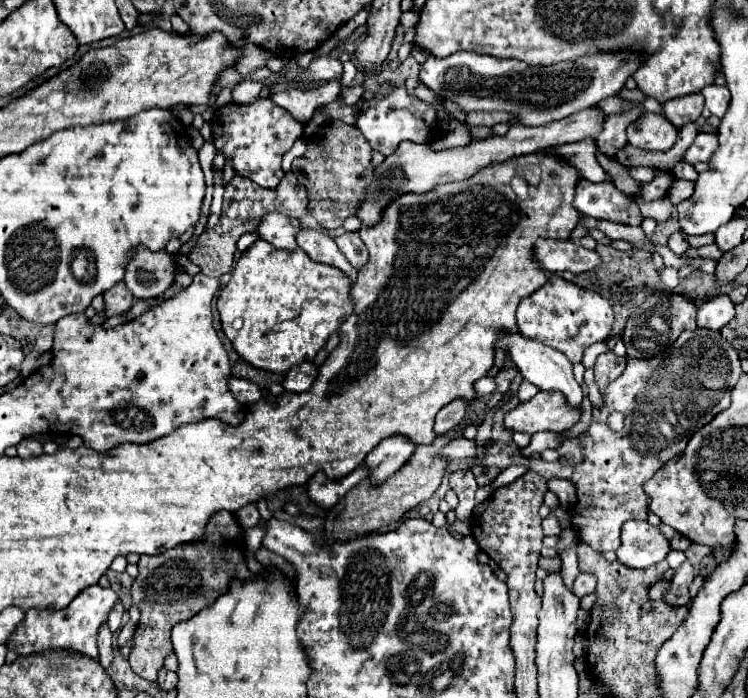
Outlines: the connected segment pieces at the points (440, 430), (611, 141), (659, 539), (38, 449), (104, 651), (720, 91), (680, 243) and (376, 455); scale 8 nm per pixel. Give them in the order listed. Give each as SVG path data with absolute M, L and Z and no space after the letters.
M454 400L452 404L446 404L436 414L436 424L434 424L436 434L444 434L444 432L456 428L462 422L466 410L468 410L468 400Z
M640 104L640 106L636 106L624 114L608 116L604 122L602 134L596 138L596 144L600 146L600 150L608 156L614 156L620 148L624 148L628 144L628 140L626 140L628 124L634 124L642 112L644 112L644 108Z
M626 522L622 528L622 544L616 556L628 568L648 568L662 562L668 554L668 540L656 526L648 522Z
M22 440L18 444L18 456L20 458L30 458L30 456L40 456L42 452L42 444L36 440Z
M104 624L104 628L100 628L100 632L98 632L98 650L100 650L98 662L104 668L108 668L112 662L112 642L114 642L114 636L112 636L108 624Z
M716 84L704 86L702 96L706 98L706 108L714 116L722 118L726 114L726 108L728 108L728 102L730 102L730 92L728 92L726 86L716 86Z
M677 231L671 235L667 245L678 256L684 254L684 252L689 248L689 244L683 238L680 231Z
M402 434L384 438L364 460L364 464L370 468L372 484L380 484L388 476L392 476L392 472L402 468L414 450L416 444Z

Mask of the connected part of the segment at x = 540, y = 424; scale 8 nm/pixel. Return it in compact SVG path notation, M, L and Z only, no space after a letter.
M538 392L532 400L518 404L504 416L504 426L512 432L564 432L580 418L580 408L574 410L566 404L560 392Z

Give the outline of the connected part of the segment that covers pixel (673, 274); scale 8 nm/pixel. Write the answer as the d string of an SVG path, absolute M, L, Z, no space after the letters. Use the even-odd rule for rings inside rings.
M666 267L660 272L661 281L667 291L673 289L680 283L678 270L672 267Z

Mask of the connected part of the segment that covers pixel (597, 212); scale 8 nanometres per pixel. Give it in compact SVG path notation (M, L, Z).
M582 178L574 190L574 206L580 214L596 220L610 220L628 226L640 226L644 220L638 204L628 202L628 198L610 180L594 184Z

